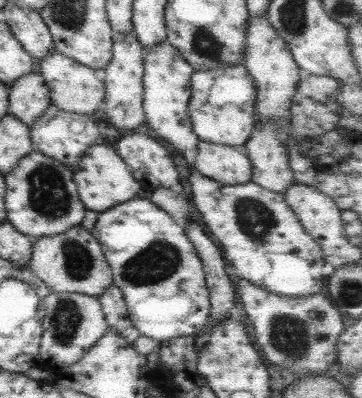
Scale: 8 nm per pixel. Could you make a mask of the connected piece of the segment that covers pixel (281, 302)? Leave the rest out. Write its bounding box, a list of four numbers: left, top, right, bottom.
[236,278,345,375]

